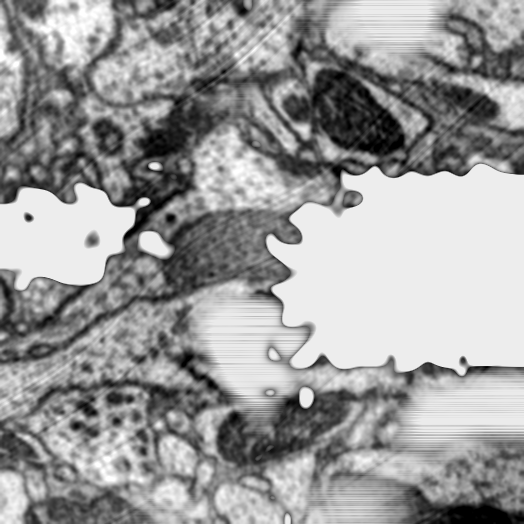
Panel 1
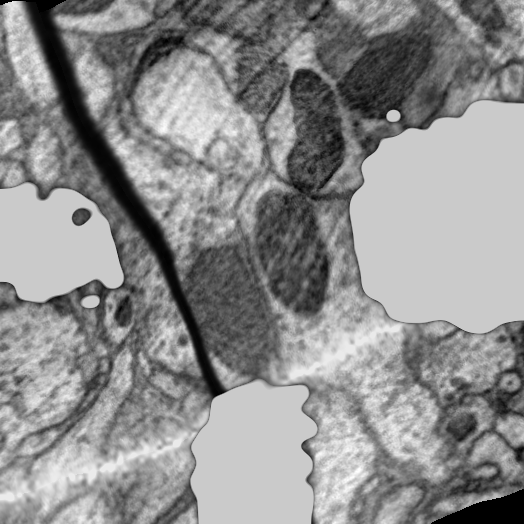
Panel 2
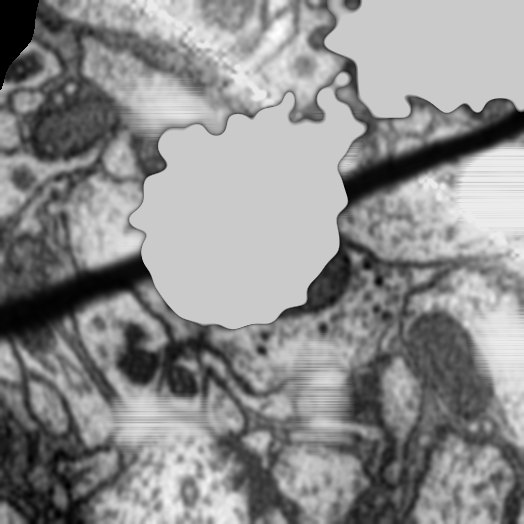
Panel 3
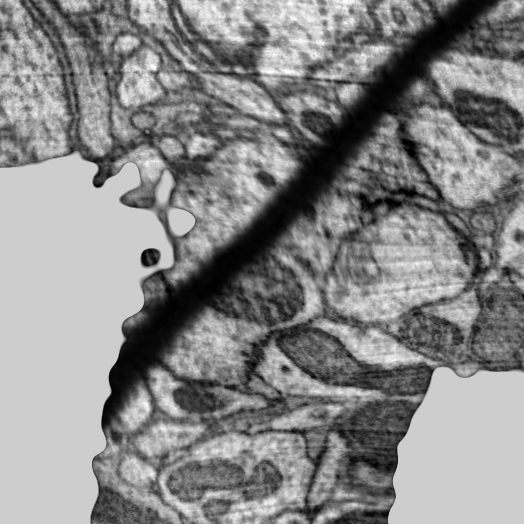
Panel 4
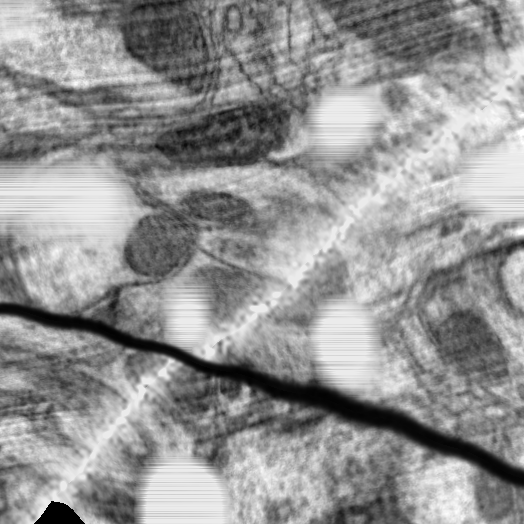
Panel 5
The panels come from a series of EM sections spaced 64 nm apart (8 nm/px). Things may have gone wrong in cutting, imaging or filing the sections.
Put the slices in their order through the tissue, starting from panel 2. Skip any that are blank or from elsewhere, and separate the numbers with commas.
2, 4, 3, 1, 5

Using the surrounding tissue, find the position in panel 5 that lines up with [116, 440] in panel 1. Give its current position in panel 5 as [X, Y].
[400, 119]

